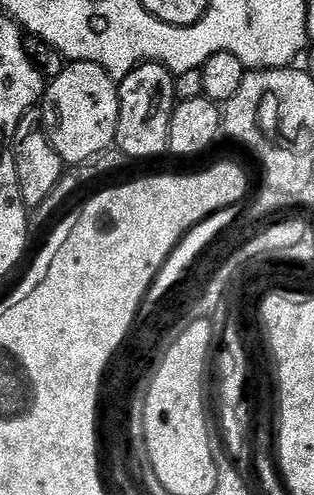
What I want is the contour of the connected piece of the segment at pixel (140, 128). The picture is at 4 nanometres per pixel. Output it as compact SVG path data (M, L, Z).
M143 61L130 75L119 82L120 114L116 128L115 148L128 157L160 157L168 153L170 119L176 108L176 79L165 65L157 61Z

